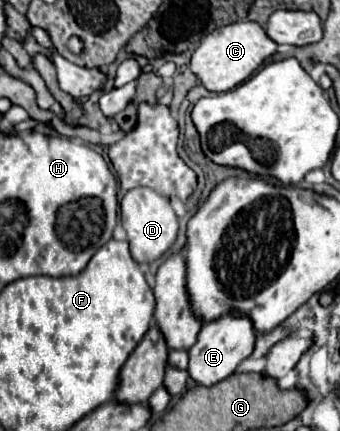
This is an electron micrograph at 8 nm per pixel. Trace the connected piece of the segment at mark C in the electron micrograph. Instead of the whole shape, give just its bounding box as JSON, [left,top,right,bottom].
[189,21,277,93]

